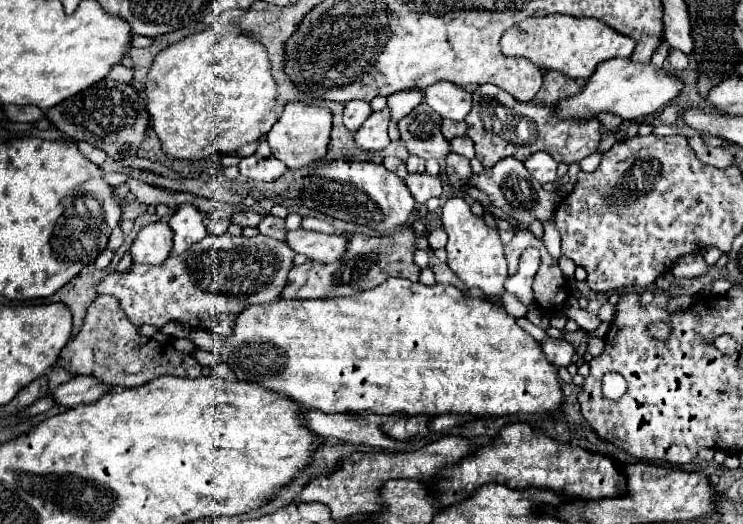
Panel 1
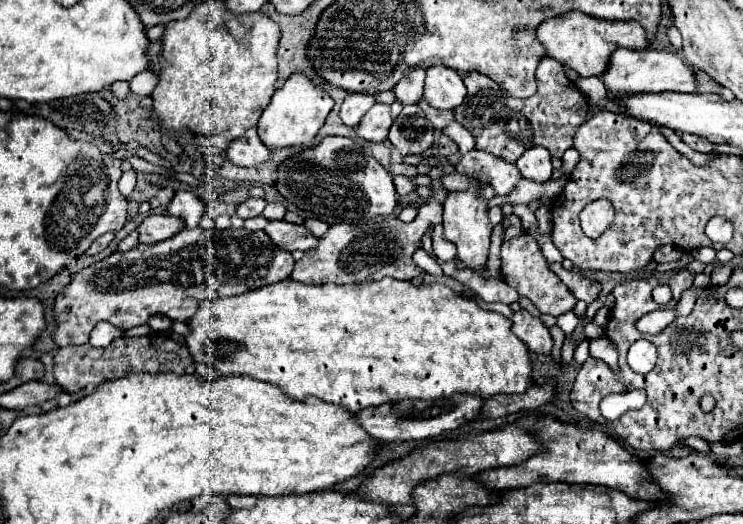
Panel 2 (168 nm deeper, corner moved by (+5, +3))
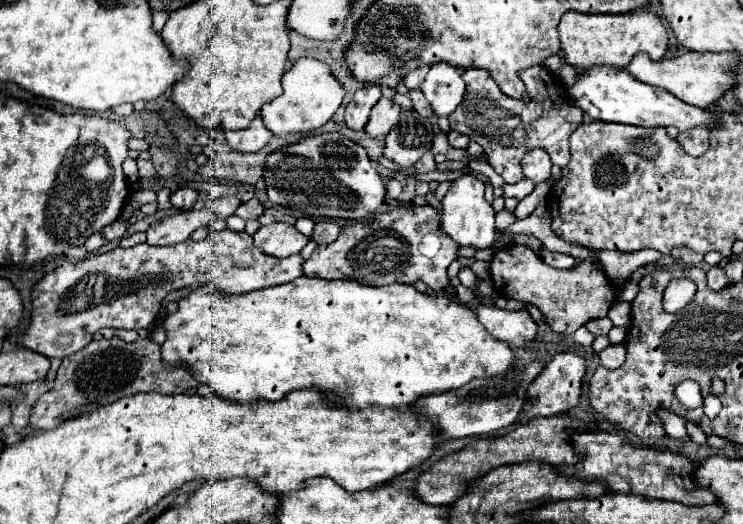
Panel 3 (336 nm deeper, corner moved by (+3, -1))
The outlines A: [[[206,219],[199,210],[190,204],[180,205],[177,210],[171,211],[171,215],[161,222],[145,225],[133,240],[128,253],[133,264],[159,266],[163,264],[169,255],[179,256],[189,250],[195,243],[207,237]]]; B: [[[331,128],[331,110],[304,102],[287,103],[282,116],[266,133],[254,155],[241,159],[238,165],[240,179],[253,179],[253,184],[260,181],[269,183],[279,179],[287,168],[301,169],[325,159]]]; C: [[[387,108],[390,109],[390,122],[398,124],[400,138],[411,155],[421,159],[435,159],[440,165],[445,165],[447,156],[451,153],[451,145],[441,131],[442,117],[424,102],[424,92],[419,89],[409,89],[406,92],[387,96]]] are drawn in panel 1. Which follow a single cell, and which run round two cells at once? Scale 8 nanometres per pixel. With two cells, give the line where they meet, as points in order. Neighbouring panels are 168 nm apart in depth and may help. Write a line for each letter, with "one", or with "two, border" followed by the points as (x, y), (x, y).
A: two, border (166, 220), (171, 229), (170, 254)
B: two, border (266, 139), (269, 149), (288, 167)
C: two, border (423, 102), (417, 104), (399, 124)

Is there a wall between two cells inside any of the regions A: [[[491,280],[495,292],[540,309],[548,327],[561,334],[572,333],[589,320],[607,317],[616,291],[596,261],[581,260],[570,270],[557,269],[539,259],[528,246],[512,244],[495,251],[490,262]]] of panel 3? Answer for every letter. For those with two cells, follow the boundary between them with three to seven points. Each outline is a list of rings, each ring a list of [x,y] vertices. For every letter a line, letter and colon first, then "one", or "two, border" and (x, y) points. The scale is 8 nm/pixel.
A: one

